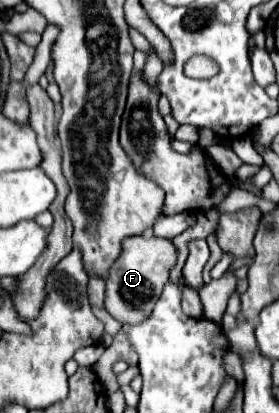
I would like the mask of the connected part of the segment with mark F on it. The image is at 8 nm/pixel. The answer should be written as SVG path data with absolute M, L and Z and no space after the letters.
M125 238L121 244L119 258L105 276L105 310L121 324L135 324L137 320L149 316L163 292L163 286L167 284L167 274L173 266L175 256L177 254L173 252L171 240L167 238Z

